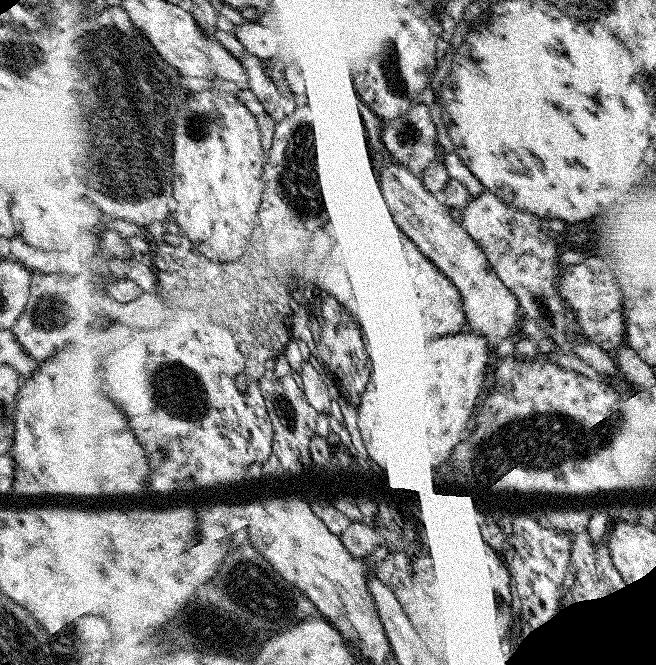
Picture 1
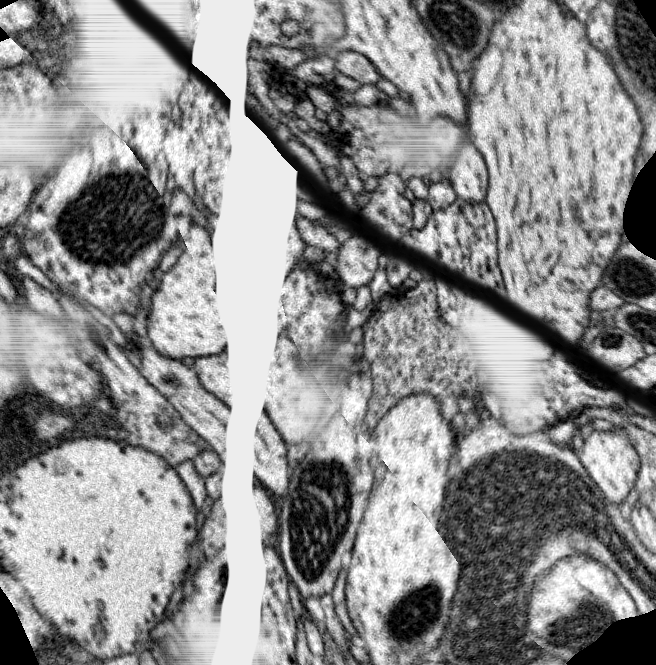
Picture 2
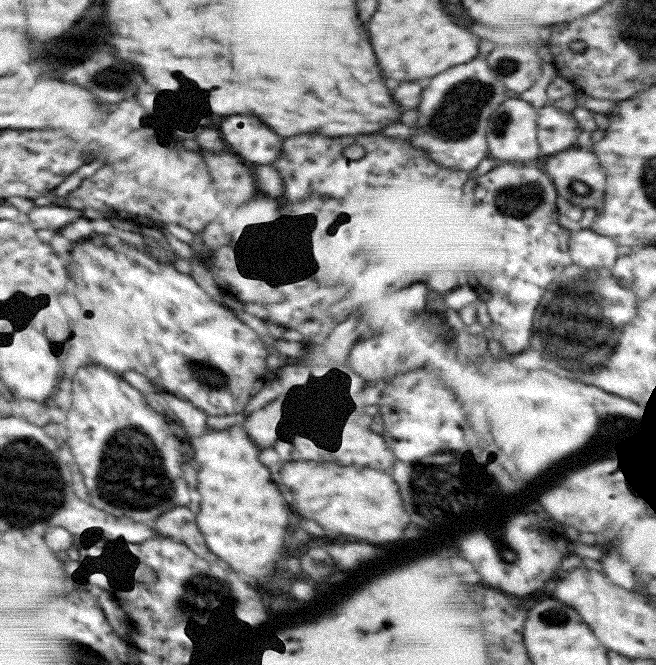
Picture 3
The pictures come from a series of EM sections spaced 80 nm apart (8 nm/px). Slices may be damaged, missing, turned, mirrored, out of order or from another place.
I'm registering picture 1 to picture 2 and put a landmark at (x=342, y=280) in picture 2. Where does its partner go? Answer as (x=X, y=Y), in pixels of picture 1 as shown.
(x=325, y=376)

